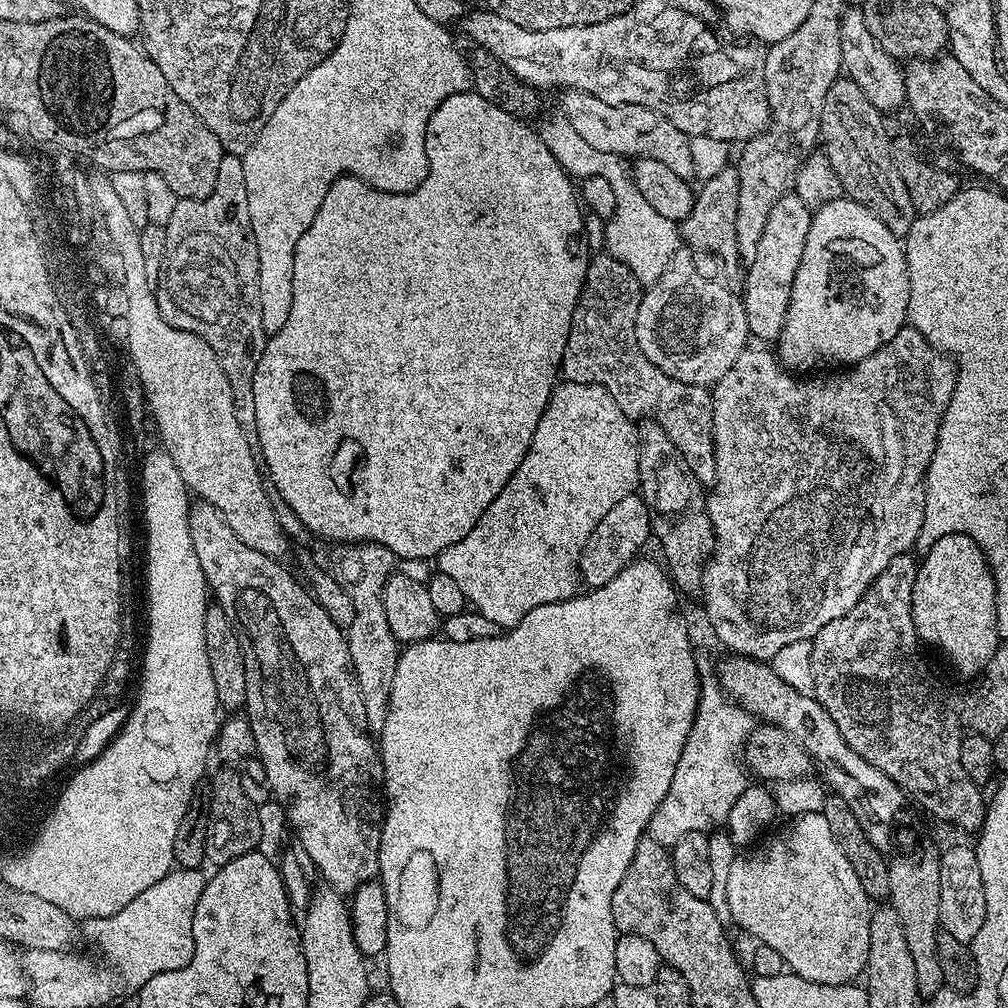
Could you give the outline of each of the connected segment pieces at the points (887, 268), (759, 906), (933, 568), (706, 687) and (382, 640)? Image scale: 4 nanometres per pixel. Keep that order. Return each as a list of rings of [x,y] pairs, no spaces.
[[[841,198],[830,202],[826,206],[815,209],[812,212],[810,230],[806,234],[806,242],[802,246],[802,258],[798,262],[798,270],[794,274],[794,286],[790,294],[790,306],[786,314],[786,322],[780,331],[780,339],[775,341],[774,352],[781,364],[793,374],[812,374],[817,370],[828,370],[831,364],[836,366],[851,366],[862,362],[862,358],[870,358],[894,334],[898,334],[900,328],[905,327],[908,320],[908,303],[910,302],[910,278],[908,277],[908,259],[904,253],[904,244],[897,233],[891,232],[885,224],[876,217],[866,206],[862,206],[856,200]]]
[[[823,812],[795,817],[791,823],[777,836],[769,835],[763,842],[741,851],[729,866],[726,878],[728,916],[742,931],[749,932],[753,941],[778,950],[787,971],[795,976],[819,984],[853,983],[856,975],[859,972],[861,975],[868,967],[873,901],[869,900],[866,890],[862,890],[854,866],[850,866],[838,842],[834,842],[834,834],[830,834]]]
[[[946,534],[946,538],[938,538],[938,542],[923,553],[912,591],[912,617],[916,635],[925,645],[933,644],[948,659],[954,671],[976,678],[983,673],[990,658],[994,658],[996,647],[1002,643],[1000,630],[996,627],[996,583],[983,550],[966,538],[966,534]]]
[[[702,650],[696,652],[696,666],[700,670],[700,705],[696,711],[696,720],[692,723],[692,733],[686,738],[682,754],[674,766],[670,790],[666,798],[662,798],[658,810],[654,810],[652,820],[648,823],[647,835],[669,850],[678,842],[682,842],[686,834],[695,832],[708,834],[727,825],[734,802],[738,802],[738,798],[750,787],[749,773],[740,759],[744,744],[752,733],[754,717],[721,688],[717,665],[714,660],[712,664],[711,658]]]
[[[336,544],[333,549],[330,573],[354,604],[354,622],[346,630],[350,662],[362,694],[362,706],[366,706],[368,731],[379,734],[386,726],[390,690],[394,690],[394,670],[398,670],[402,651],[390,630],[390,622],[386,622],[386,606],[382,604],[382,590],[397,571],[398,557],[381,544]]]

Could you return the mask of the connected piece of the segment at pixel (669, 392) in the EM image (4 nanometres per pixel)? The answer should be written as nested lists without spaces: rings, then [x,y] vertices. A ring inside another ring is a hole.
[[[607,254],[593,255],[589,259],[582,294],[576,303],[574,318],[570,322],[570,334],[566,338],[563,379],[570,384],[597,384],[612,395],[613,402],[623,410],[629,420],[652,420],[662,426],[662,430],[670,434],[670,442],[678,446],[682,458],[686,458],[686,466],[694,470],[694,478],[698,478],[701,485],[711,486],[716,482],[712,393],[708,388],[697,384],[683,384],[670,378],[662,370],[658,370],[658,366],[654,366],[654,362],[650,362],[646,354],[642,354],[636,337],[636,319],[641,295],[642,287],[631,273],[630,267]]]

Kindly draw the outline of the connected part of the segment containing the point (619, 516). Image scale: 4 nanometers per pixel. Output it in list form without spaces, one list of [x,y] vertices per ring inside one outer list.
[[[633,494],[622,498],[622,502],[615,504],[606,513],[606,518],[594,526],[590,538],[582,546],[580,555],[579,570],[580,579],[589,589],[601,588],[610,582],[625,566],[632,563],[641,555],[640,547],[652,536],[652,523],[648,507],[644,504],[639,495]]]

